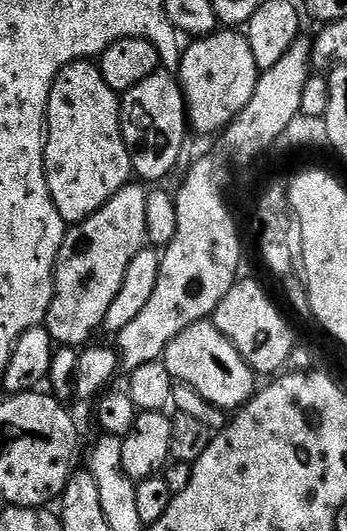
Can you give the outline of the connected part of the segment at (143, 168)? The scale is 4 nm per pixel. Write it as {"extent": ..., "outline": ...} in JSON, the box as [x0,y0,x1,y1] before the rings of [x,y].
{"extent":[119,72,187,183],"outline":[[[158,72],[147,76],[143,84],[135,84],[135,88],[124,91],[119,101],[121,135],[131,156],[134,175],[138,179],[146,178],[141,179],[146,183],[167,177],[176,168],[181,158],[181,149],[185,146],[187,111],[180,81],[172,73]]]}

